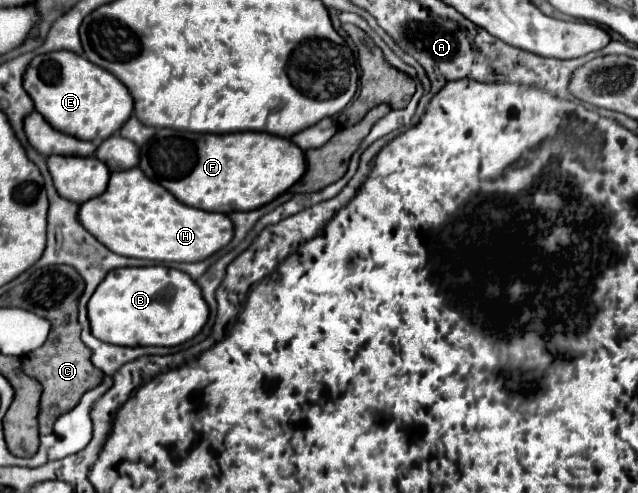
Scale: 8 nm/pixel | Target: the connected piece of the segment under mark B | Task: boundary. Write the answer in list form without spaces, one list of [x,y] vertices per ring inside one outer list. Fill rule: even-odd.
[[[166,266],[116,268],[98,284],[88,302],[88,320],[98,340],[118,346],[178,346],[194,338],[208,320],[208,304],[198,284]]]

